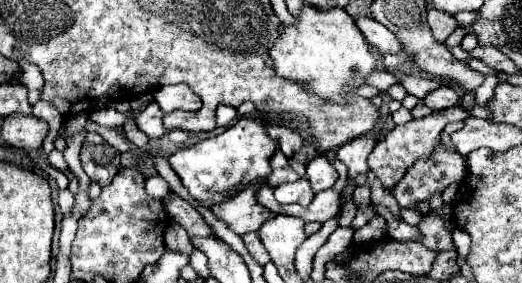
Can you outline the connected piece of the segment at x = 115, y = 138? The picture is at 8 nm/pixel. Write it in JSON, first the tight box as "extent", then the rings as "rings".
{"extent":[84,122,130,152],"rings":[[[90,122],[90,124],[86,124],[86,128],[84,130],[94,130],[96,134],[100,134],[110,146],[114,146],[118,152],[126,152],[128,148],[130,148],[130,144],[128,144],[128,140],[124,138],[124,134],[122,134],[120,129],[117,128],[106,128],[106,126],[100,126],[100,124],[94,124],[94,122]]]}

